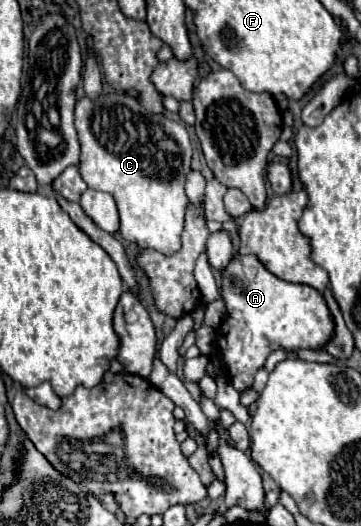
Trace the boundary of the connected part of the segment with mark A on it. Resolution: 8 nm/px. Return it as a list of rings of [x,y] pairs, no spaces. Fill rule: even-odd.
[[[237,253],[229,261],[221,271],[221,297],[227,317],[217,327],[217,347],[227,375],[239,393],[251,389],[255,373],[265,365],[271,351],[285,349],[291,353],[297,349],[315,349],[331,333],[331,313],[327,313],[323,295],[309,285],[275,277],[255,255]]]

